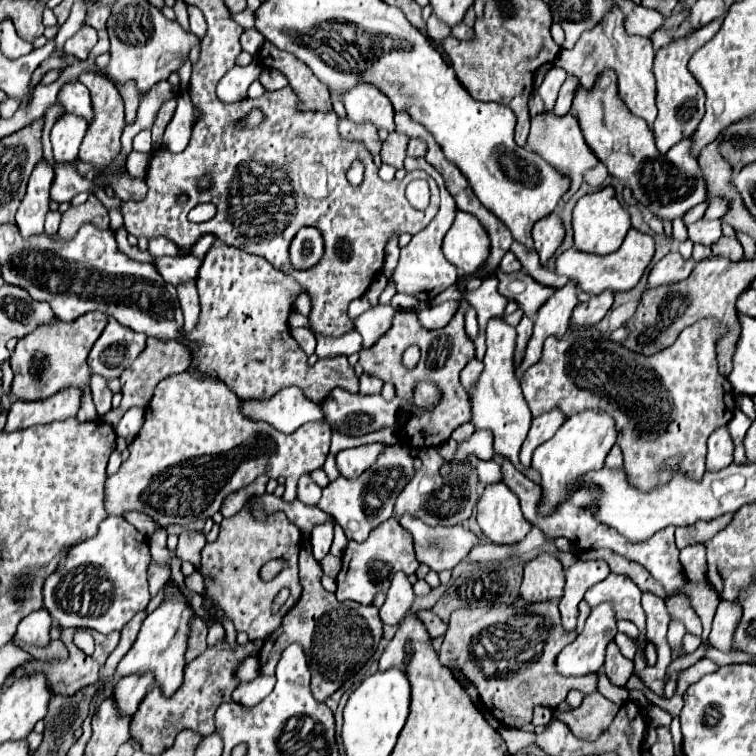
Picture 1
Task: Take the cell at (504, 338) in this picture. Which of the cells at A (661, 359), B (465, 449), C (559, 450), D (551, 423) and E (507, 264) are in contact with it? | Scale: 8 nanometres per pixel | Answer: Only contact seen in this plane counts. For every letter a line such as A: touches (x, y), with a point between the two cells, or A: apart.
A: touches (525, 400)
B: touches (492, 438)
C: touches (538, 474)
D: touches (521, 445)
E: apart

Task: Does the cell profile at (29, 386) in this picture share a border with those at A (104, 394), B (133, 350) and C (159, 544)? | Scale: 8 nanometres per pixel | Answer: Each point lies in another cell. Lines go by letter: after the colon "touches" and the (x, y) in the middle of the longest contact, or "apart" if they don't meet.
A: touches (90, 382)
B: touches (93, 345)
C: apart

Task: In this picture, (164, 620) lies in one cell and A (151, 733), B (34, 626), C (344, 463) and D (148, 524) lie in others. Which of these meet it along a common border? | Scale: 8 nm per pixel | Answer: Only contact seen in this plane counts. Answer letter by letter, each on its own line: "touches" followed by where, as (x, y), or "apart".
A: touches (176, 690)
B: apart
C: apart
D: apart

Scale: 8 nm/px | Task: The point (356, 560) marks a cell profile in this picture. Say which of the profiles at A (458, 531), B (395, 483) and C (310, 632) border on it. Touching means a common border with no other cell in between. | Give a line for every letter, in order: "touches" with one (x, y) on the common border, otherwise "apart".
A: touches (413, 540)
B: touches (370, 530)
C: touches (351, 600)

